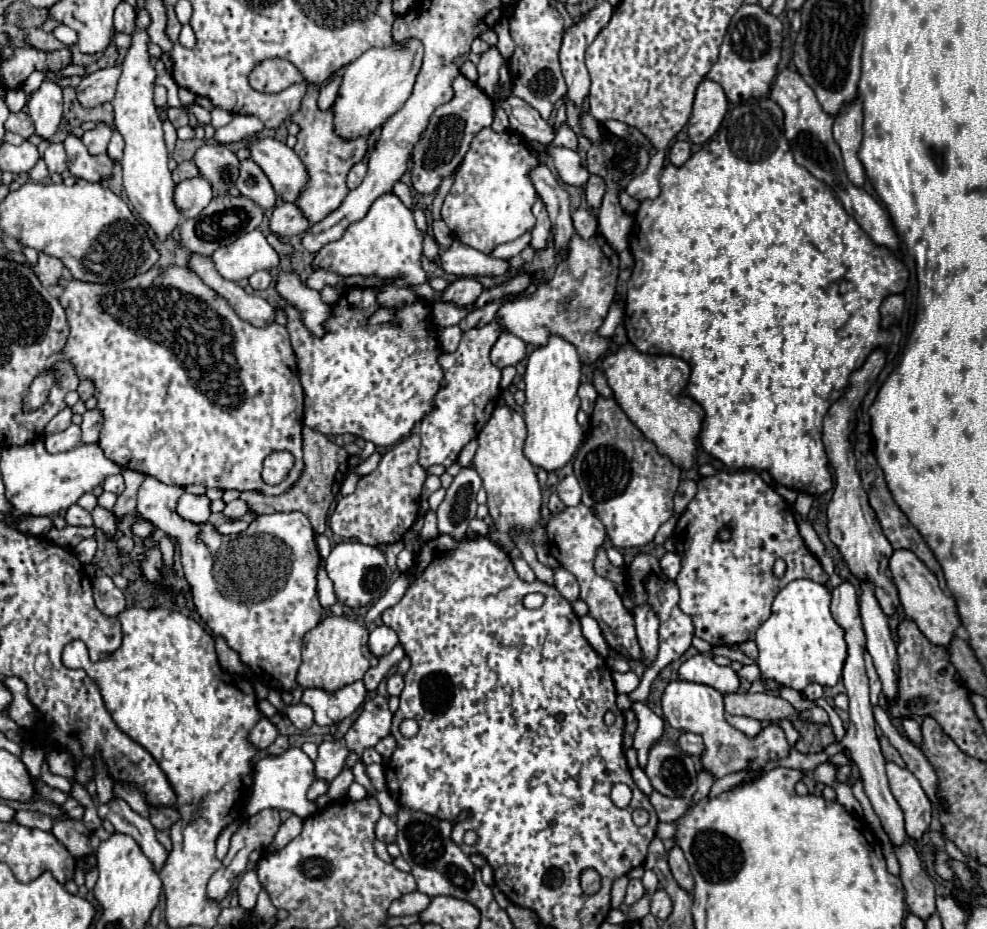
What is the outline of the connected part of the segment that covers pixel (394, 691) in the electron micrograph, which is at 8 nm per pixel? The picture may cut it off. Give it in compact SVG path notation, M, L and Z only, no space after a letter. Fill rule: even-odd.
M392 674L388 678L388 694L390 696L400 696L402 688L404 688L404 678L400 674Z

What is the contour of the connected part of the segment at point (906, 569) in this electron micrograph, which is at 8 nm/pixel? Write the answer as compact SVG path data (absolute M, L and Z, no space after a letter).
M894 550L888 562L888 570L890 570L890 578L896 584L898 596L900 596L900 604L906 612L908 618L912 618L920 632L938 646L948 646L952 636L956 634L956 628L960 624L958 614L956 614L956 602L952 596L946 596L940 586L936 576L922 564L922 560L918 560L918 556L912 550Z

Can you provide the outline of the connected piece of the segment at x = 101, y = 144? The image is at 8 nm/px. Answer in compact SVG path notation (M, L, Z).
M98 122L94 130L84 132L82 142L84 142L84 146L88 148L90 154L102 154L102 152L106 152L110 136L112 136L112 128L106 126L104 122Z

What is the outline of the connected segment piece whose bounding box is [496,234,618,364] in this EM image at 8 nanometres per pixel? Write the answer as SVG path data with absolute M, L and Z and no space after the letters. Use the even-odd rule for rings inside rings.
M578 234L572 236L568 246L568 256L556 266L554 276L538 286L536 294L522 298L518 302L506 302L498 308L496 320L504 332L510 332L532 346L542 346L548 334L558 334L578 348L580 360L590 364L598 360L606 348L608 340L598 336L598 326L604 322L608 308L614 300L618 280L618 254L604 240L602 234L594 234L584 240Z

